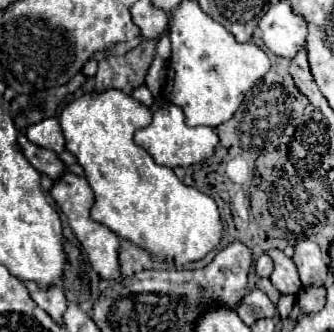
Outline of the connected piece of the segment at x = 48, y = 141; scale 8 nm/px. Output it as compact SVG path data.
M55 117L43 119L41 123L27 127L27 139L39 147L55 151L57 155L65 151L65 139L63 139L61 127L59 127Z

